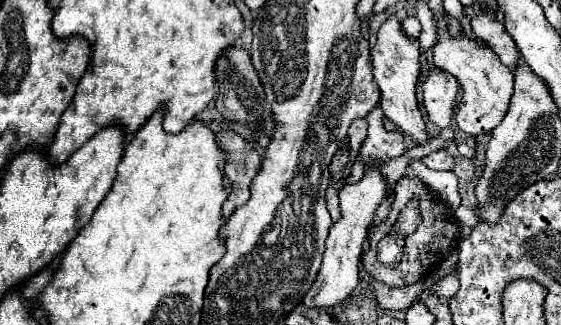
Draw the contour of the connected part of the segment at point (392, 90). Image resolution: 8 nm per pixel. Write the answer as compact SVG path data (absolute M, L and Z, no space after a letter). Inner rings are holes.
M395 17L387 19L379 33L377 33L377 43L371 47L371 65L373 65L373 75L375 81L381 89L381 101L379 107L383 109L385 117L389 117L401 131L411 137L417 145L423 145L427 141L427 131L425 131L425 121L421 117L421 111L417 107L417 97L415 97L415 87L419 79L419 41L407 39L401 33L401 25Z

